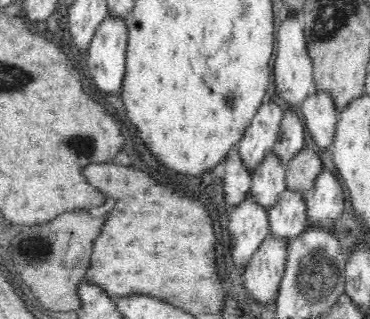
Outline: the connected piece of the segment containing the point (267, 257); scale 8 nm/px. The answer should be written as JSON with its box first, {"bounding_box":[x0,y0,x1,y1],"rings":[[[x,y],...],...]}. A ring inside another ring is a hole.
{"bounding_box":[245,235,289,300],"rings":[[[267,235],[245,266],[245,287],[257,300],[275,299],[287,264],[289,241]]]}

